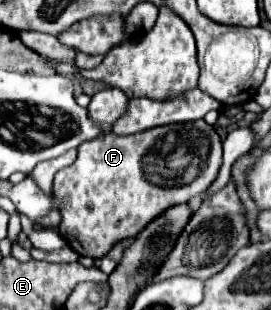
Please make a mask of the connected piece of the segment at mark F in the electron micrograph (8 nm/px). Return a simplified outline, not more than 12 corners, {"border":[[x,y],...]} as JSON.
{"border":[[204,120],[78,146],[54,178],[60,236],[102,258],[206,192]]}

